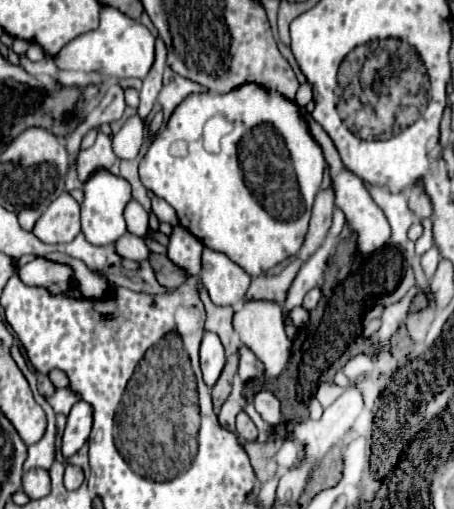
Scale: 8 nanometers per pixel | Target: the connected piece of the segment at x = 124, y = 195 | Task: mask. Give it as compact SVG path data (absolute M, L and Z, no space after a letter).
M101 169L93 179L89 179L85 185L85 201L81 205L81 229L89 243L101 247L107 243L115 243L127 229L123 219L123 207L131 199L129 183L121 177L111 175L107 169Z

